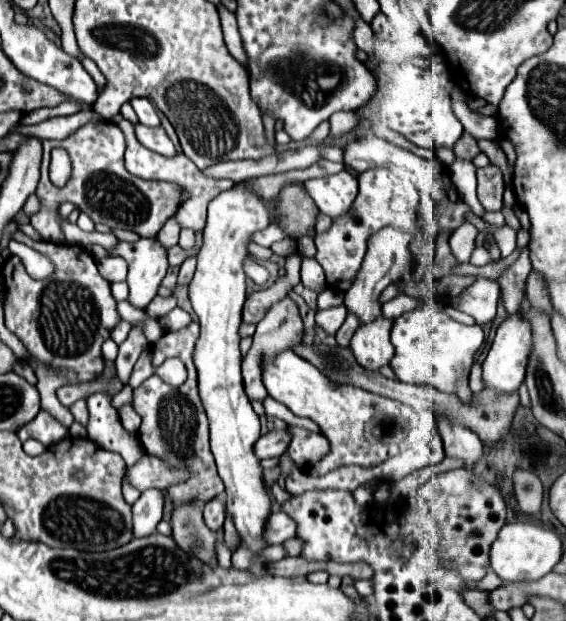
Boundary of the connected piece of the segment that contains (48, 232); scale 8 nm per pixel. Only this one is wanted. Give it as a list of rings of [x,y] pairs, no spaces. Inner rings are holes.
[[[111,121],[101,123],[87,123],[69,135],[63,141],[43,141],[43,163],[41,163],[41,179],[37,185],[35,195],[39,197],[41,209],[29,217],[33,229],[39,233],[43,241],[61,243],[63,229],[61,229],[61,215],[59,205],[63,201],[71,201],[83,213],[87,213],[93,223],[103,223],[111,229],[129,229],[141,237],[155,237],[165,221],[177,211],[181,187],[173,183],[133,183],[133,175],[125,171],[123,165],[123,151],[125,139],[119,127]],[[57,145],[69,145],[71,157],[71,177],[65,187],[55,187],[49,179],[49,159],[51,149]]]

